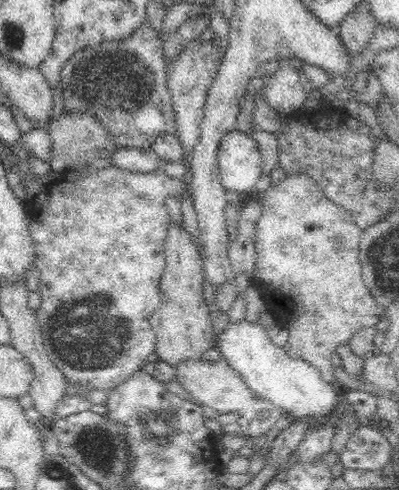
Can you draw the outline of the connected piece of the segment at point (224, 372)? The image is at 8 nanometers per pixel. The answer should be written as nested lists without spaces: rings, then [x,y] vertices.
[[[223,358],[207,362],[204,360],[187,360],[175,366],[172,370],[181,387],[193,397],[195,403],[223,414],[241,414],[238,420],[242,433],[251,440],[266,436],[267,432],[275,426],[281,418],[279,408],[270,404],[267,400],[258,398],[247,386],[241,375]]]

